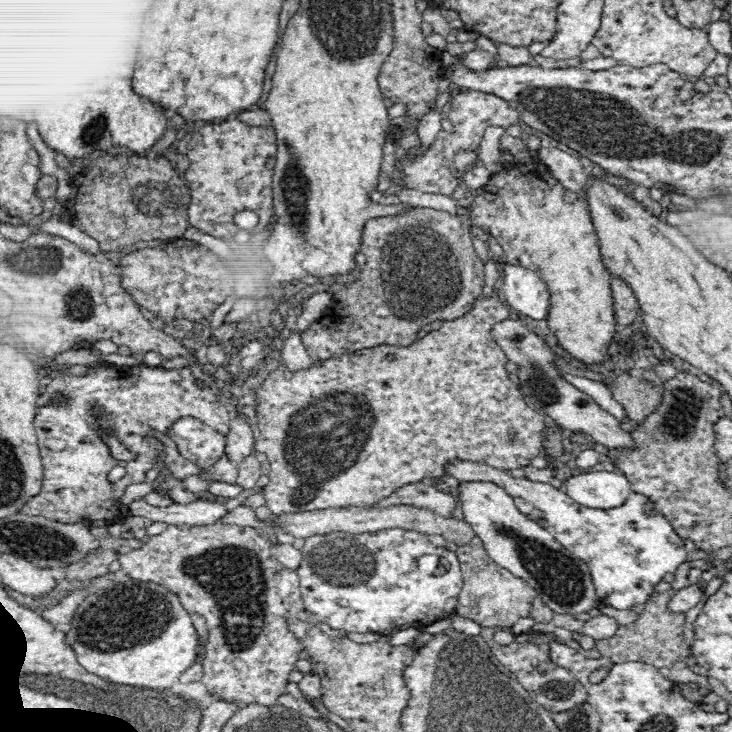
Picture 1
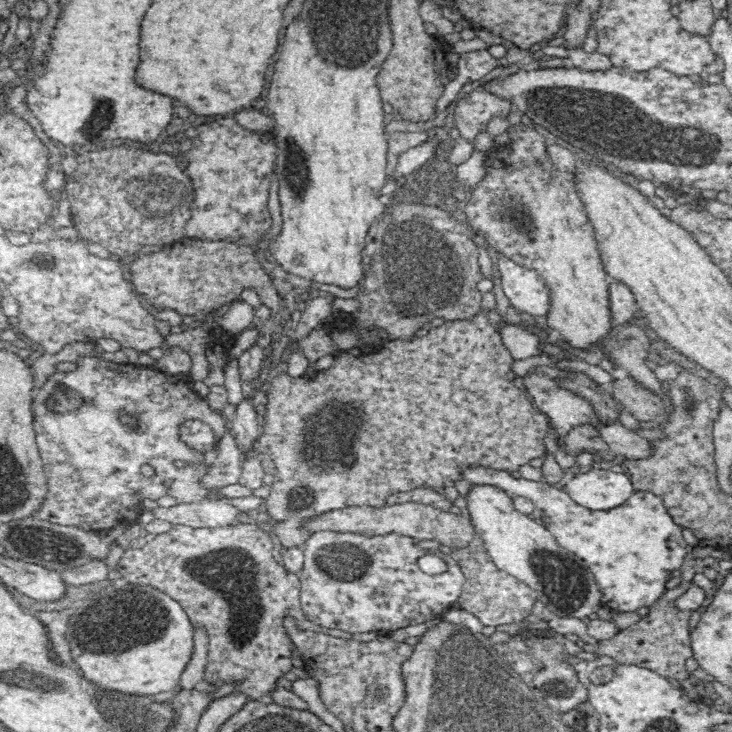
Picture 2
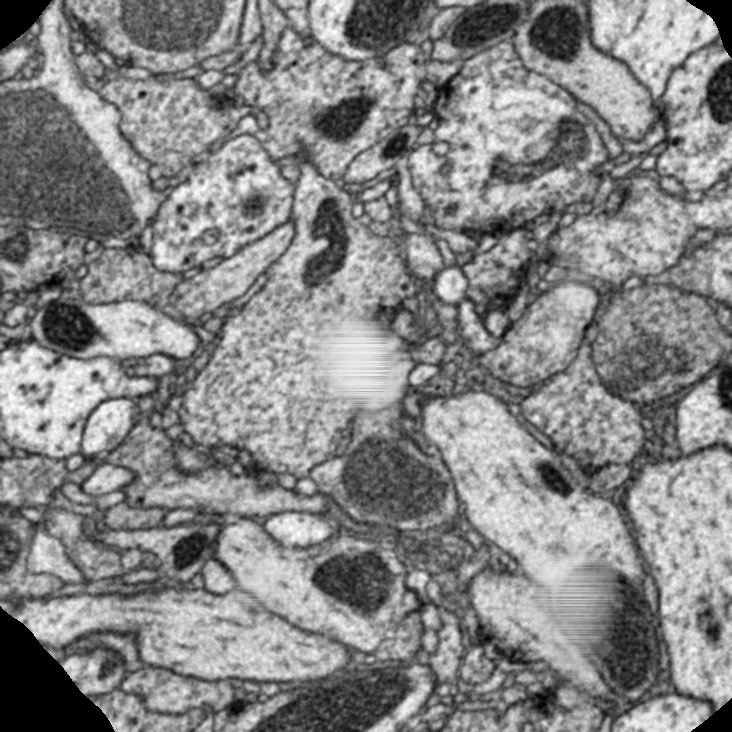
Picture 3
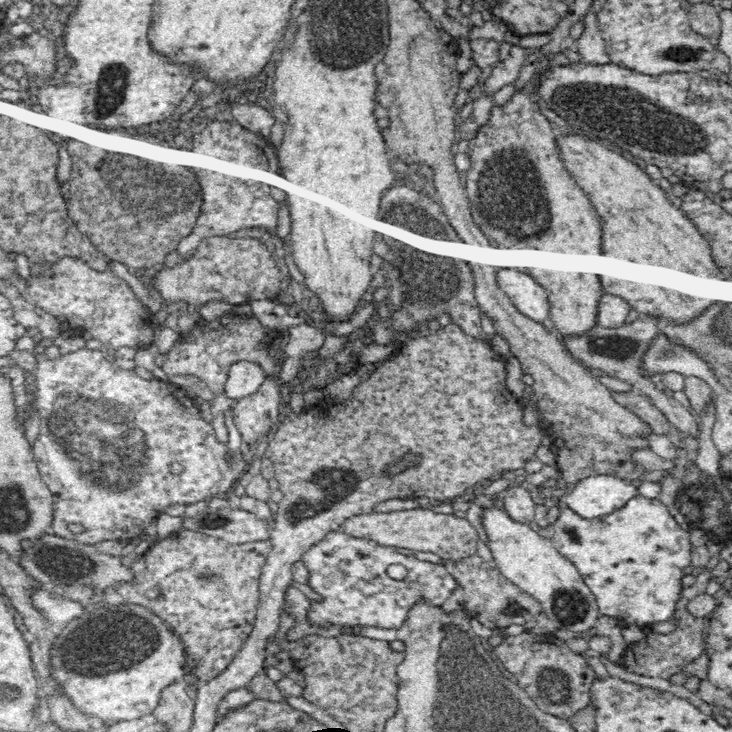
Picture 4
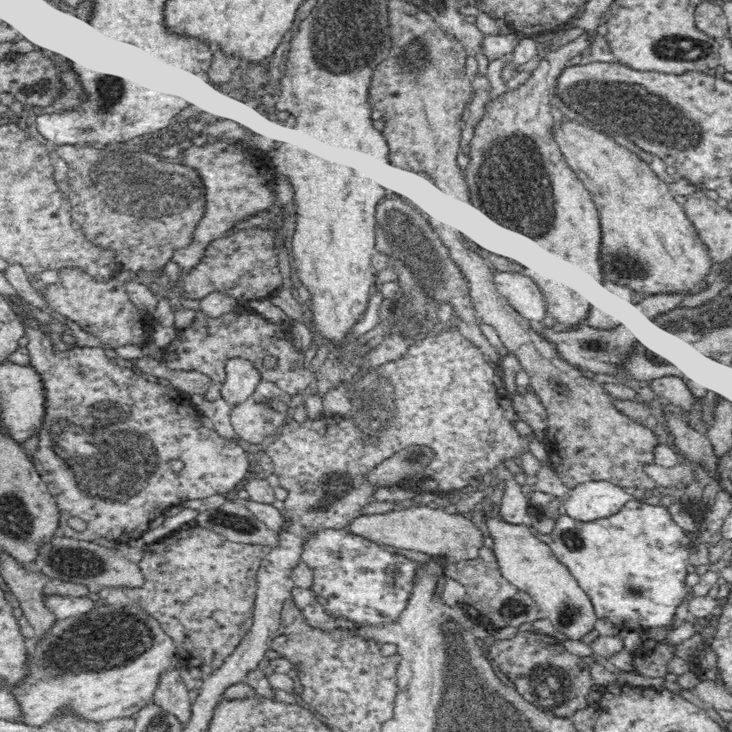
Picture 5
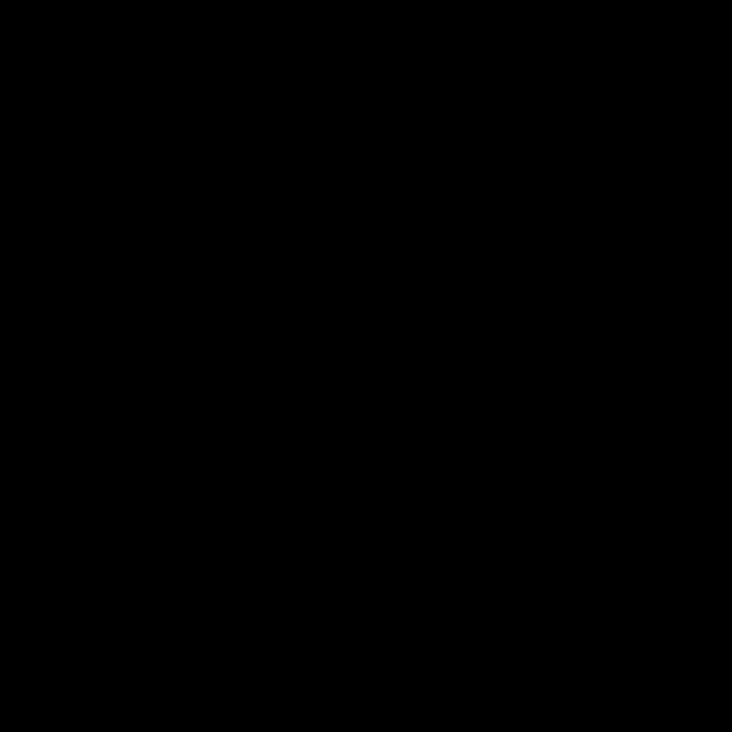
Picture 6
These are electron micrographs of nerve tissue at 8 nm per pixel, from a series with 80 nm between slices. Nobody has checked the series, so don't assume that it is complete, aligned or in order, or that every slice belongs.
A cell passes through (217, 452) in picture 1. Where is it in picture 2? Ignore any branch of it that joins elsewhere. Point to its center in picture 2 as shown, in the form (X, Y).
(199, 436)

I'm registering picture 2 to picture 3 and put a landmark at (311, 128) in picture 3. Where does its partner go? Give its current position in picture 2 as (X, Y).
(253, 583)

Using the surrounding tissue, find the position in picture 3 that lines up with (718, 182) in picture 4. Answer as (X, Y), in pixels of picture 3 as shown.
(215, 728)

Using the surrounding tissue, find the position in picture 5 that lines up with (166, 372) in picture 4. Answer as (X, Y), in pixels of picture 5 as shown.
(164, 373)

